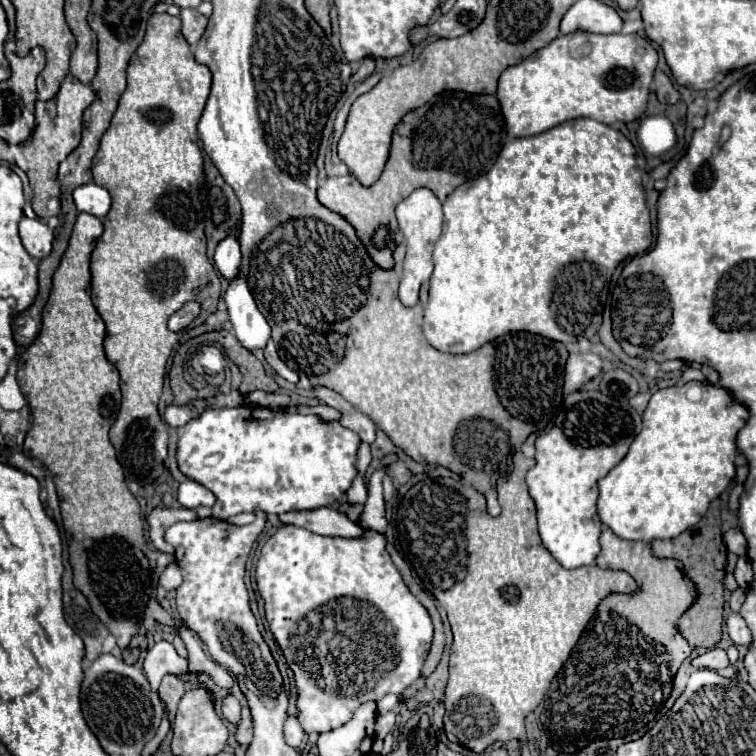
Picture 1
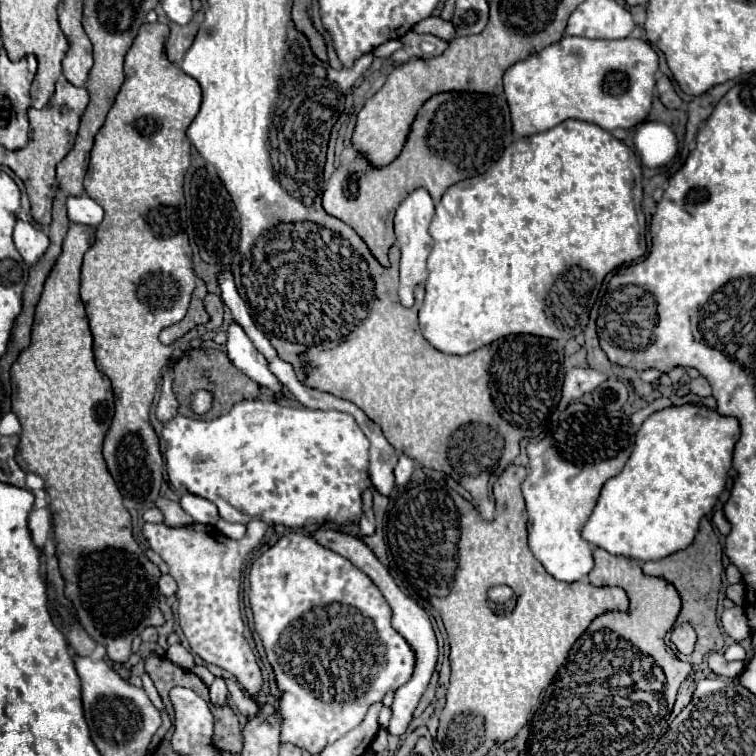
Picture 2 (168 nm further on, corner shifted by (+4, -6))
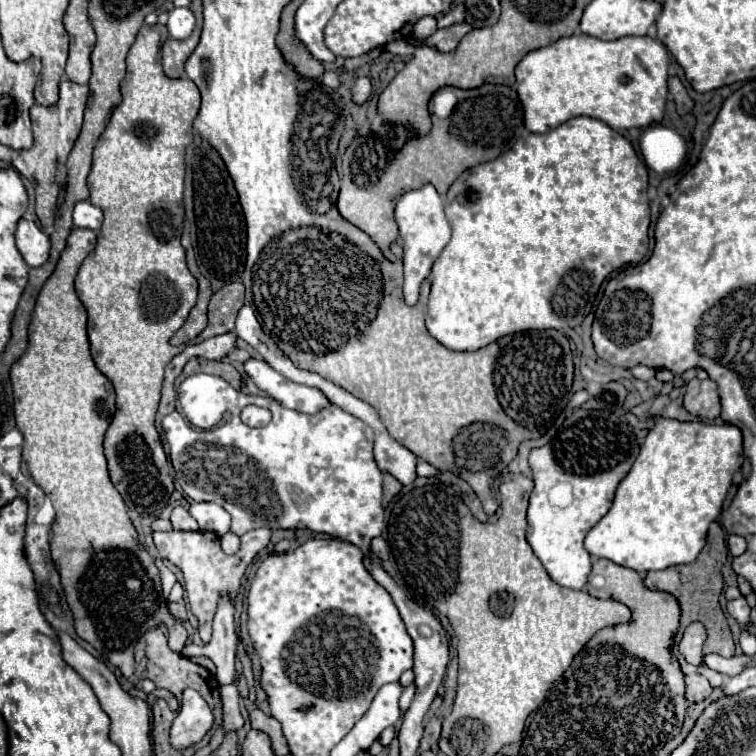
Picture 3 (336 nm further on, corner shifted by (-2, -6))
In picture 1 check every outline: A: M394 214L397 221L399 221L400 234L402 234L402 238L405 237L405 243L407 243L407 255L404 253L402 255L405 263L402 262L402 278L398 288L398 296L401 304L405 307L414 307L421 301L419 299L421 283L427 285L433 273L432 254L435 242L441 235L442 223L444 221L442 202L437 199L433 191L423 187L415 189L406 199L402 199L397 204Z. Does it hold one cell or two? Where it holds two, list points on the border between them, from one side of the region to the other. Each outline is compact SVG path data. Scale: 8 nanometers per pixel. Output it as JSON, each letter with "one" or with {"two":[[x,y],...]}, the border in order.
{"A":"one"}

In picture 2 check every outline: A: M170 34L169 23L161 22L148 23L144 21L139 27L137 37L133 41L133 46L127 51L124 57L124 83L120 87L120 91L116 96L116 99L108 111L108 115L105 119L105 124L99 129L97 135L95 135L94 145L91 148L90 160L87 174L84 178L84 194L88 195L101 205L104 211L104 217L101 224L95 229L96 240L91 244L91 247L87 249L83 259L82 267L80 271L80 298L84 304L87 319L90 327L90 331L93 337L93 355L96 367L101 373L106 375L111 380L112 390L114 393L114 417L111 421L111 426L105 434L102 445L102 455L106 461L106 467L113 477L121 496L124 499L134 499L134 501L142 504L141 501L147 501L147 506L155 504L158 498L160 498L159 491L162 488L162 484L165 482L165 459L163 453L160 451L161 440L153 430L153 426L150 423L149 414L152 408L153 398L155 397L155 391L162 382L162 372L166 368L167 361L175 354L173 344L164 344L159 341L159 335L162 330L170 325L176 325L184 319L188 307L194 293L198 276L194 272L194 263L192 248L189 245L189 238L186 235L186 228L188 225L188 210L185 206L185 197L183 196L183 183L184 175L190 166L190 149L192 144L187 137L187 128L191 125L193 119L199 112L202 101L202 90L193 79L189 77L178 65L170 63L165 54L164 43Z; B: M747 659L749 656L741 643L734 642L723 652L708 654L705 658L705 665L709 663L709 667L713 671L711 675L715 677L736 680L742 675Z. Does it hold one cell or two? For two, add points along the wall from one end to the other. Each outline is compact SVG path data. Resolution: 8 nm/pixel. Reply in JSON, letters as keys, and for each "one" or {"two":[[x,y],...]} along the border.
{"A":"one","B":{"two":[[723,652],[723,655],[728,660],[746,660]]}}

